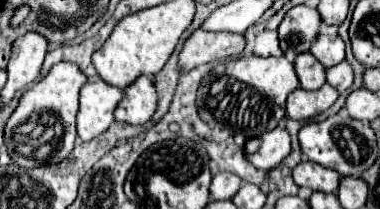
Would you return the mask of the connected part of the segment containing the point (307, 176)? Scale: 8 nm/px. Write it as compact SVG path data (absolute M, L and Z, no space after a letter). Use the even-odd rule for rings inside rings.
M301 161L293 169L293 179L301 187L309 187L313 191L323 191L323 193L335 193L339 187L339 173L333 169L327 169L319 163L311 161Z

